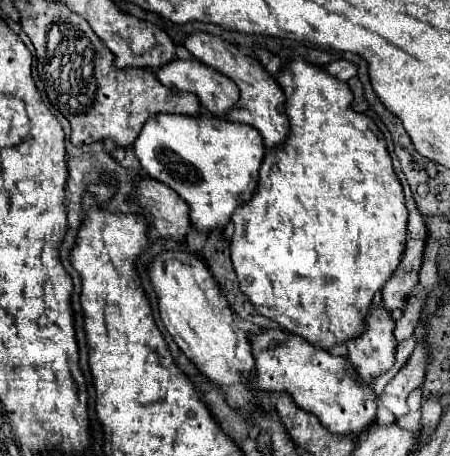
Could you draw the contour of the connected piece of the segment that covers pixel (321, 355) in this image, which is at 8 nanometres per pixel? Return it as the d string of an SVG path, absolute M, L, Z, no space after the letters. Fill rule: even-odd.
M265 329L251 337L251 349L257 361L255 377L251 379L255 389L287 391L301 409L319 417L321 425L333 435L353 435L359 439L361 433L375 423L377 395L369 383L357 377L355 367L347 359L317 349L303 337L275 329ZM277 347L281 347L281 359L273 359Z

